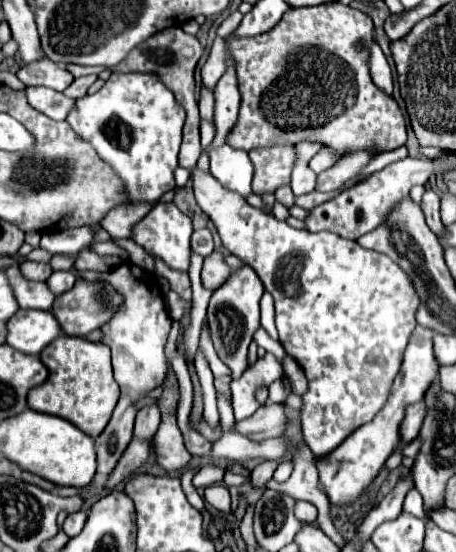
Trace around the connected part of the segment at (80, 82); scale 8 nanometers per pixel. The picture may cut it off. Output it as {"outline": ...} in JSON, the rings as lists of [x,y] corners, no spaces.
{"outline":[[[95,74],[75,78],[75,80],[73,80],[73,84],[71,84],[63,94],[65,94],[65,96],[69,96],[69,98],[81,98],[81,96],[85,96],[85,94],[87,94],[87,88],[89,88],[95,80],[97,80],[97,76],[95,76]]]}

